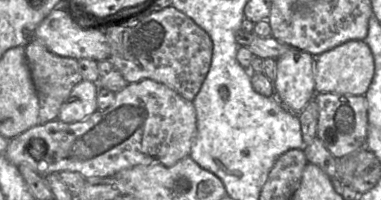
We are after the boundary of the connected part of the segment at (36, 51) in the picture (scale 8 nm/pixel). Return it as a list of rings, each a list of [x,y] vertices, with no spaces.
[[[34,38],[25,46],[25,56],[38,96],[39,124],[45,124],[58,118],[61,105],[74,86],[83,80],[79,71],[78,60],[58,56],[52,53],[38,39]]]

